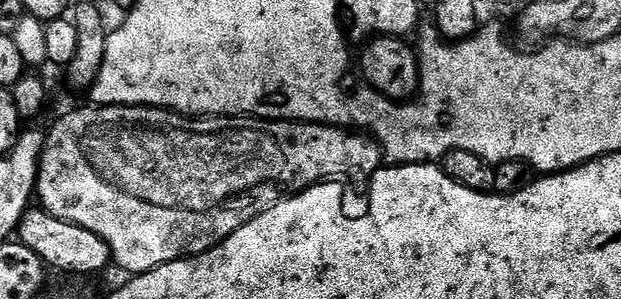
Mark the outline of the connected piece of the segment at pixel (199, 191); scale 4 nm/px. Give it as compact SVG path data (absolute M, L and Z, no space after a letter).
M85 104L82 110L73 110L70 114L65 114L53 127L48 127L47 137L45 140L45 150L41 154L41 167L37 173L37 189L35 191L36 197L41 197L40 205L47 212L51 212L51 216L59 216L59 220L67 220L71 224L79 224L79 228L87 228L87 232L95 232L95 236L99 236L109 246L109 252L115 266L121 270L126 270L126 275L136 276L138 274L146 274L155 268L159 268L168 262L174 262L186 256L194 254L202 254L211 248L215 248L227 236L231 236L231 232L235 232L243 224L250 222L254 216L261 213L262 210L269 209L270 206L280 202L282 198L290 197L294 194L299 194L303 190L309 189L310 186L328 183L330 180L337 180L333 178L353 178L358 174L362 180L372 178L373 173L382 169L383 155L380 146L372 137L366 136L361 132L354 132L349 128L342 128L339 126L327 126L320 122L282 122L280 120L266 120L263 118L255 118L252 116L186 116L177 113L175 110L162 110L160 106L95 106L92 104Z

